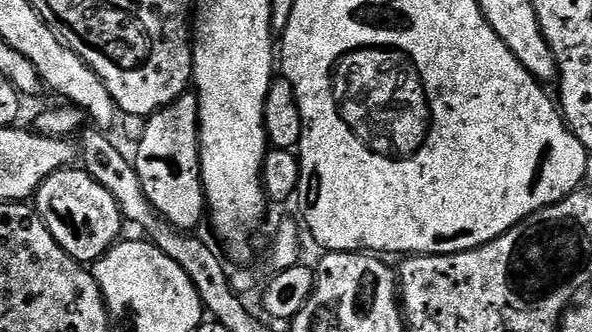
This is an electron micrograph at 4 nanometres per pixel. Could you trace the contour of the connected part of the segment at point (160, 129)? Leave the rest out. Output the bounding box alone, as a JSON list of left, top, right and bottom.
[133,92,207,231]

